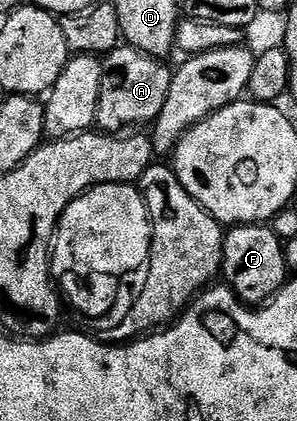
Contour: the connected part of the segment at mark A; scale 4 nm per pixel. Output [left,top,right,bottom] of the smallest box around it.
[95,43,172,134]

